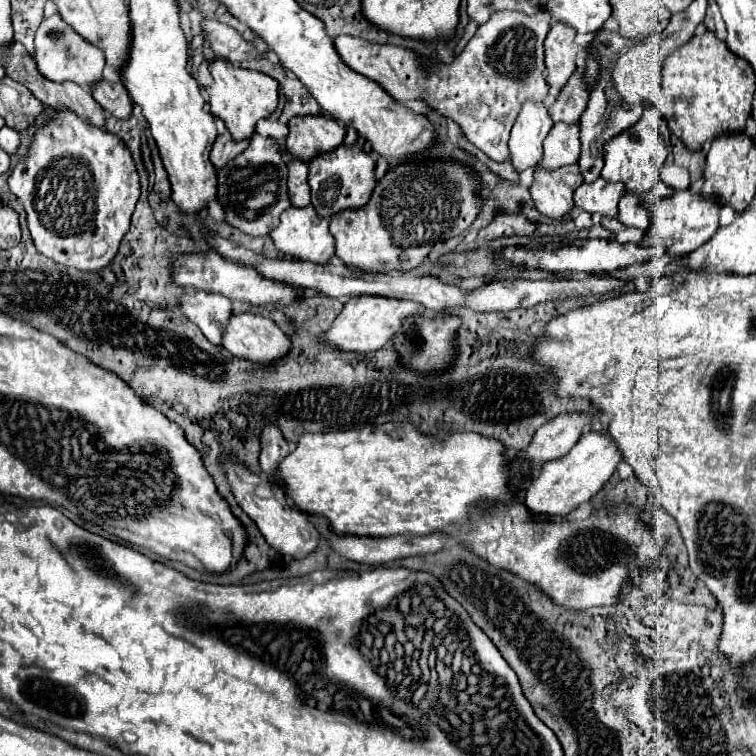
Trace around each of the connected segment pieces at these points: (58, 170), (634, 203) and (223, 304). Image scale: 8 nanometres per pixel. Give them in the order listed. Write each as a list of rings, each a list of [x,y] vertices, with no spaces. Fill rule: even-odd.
[[[67,110],[55,112],[55,116],[35,134],[29,156],[11,172],[9,188],[27,212],[31,238],[41,254],[59,264],[83,272],[95,272],[113,262],[125,232],[129,230],[131,214],[139,200],[139,174],[131,152],[115,134],[95,128],[81,116]]]
[[[631,194],[623,196],[619,200],[617,218],[625,226],[647,230],[649,228],[649,208],[647,208],[647,202],[643,200],[643,196],[631,196]]]
[[[199,292],[197,296],[181,296],[179,308],[183,314],[201,328],[205,338],[209,342],[221,344],[223,330],[227,328],[227,322],[233,314],[231,300],[223,298],[221,294],[211,292]]]

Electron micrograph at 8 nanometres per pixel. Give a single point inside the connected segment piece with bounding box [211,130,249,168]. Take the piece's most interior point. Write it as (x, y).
(225, 148)

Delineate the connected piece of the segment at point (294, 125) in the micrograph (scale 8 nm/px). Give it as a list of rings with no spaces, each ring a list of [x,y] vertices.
[[[327,116],[291,118],[289,130],[287,150],[301,162],[311,162],[311,158],[335,150],[345,138],[345,128]]]

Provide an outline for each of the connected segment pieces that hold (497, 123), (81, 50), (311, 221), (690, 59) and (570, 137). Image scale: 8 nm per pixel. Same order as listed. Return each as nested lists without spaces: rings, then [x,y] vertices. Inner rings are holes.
[[[495,12],[489,22],[481,24],[475,32],[475,36],[469,40],[469,44],[463,48],[459,56],[455,56],[453,62],[443,64],[435,60],[425,60],[413,50],[401,48],[401,46],[391,46],[391,44],[375,44],[367,42],[361,38],[353,36],[337,36],[335,38],[335,48],[341,56],[341,60],[355,72],[375,80],[381,84],[397,102],[405,100],[423,100],[427,102],[433,110],[437,110],[441,116],[451,118],[457,122],[467,136],[467,140],[477,146],[481,152],[485,152],[491,160],[495,162],[505,162],[509,156],[507,150],[507,140],[509,140],[509,130],[515,124],[515,118],[523,106],[523,102],[531,100],[537,104],[543,104],[549,86],[547,86],[547,68],[545,68],[545,56],[543,56],[543,40],[549,32],[551,24],[551,14],[549,12],[539,12],[535,16],[527,16],[523,12]]]
[[[59,14],[45,18],[35,36],[35,60],[39,72],[51,82],[75,82],[79,86],[95,86],[103,78],[103,52],[79,36]]]
[[[305,206],[305,208],[287,208],[281,214],[281,224],[269,234],[275,248],[291,258],[297,260],[309,260],[315,264],[327,264],[329,258],[335,254],[335,240],[329,232],[329,220],[321,218],[313,206]]]
[[[705,32],[703,36],[693,36],[687,44],[675,50],[661,70],[661,90],[655,92],[655,108],[667,120],[671,134],[675,134],[687,150],[697,152],[715,136],[743,132],[747,118],[751,116],[751,102],[755,98],[755,74],[751,64],[727,50],[727,44],[717,40],[713,32]]]
[[[557,124],[551,128],[549,136],[543,142],[545,154],[539,168],[557,170],[561,166],[577,164],[581,156],[581,142],[579,142],[579,126]]]

